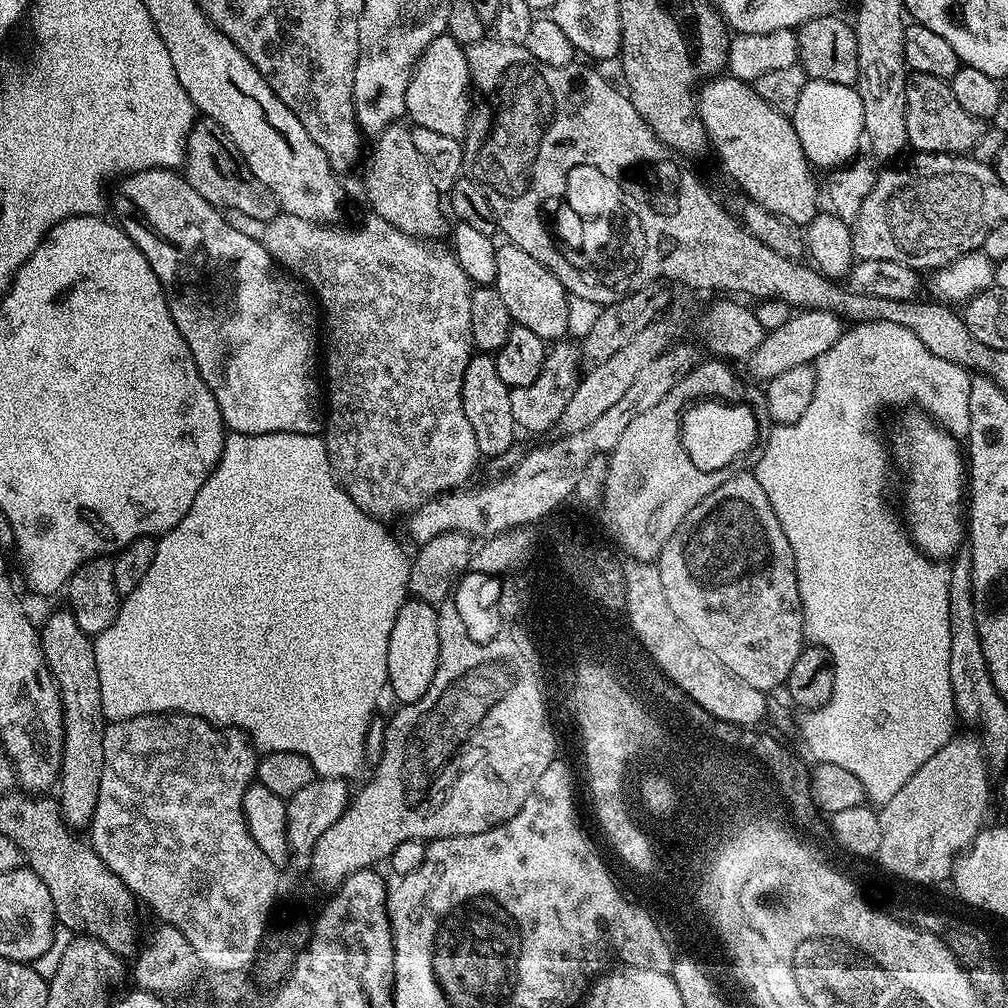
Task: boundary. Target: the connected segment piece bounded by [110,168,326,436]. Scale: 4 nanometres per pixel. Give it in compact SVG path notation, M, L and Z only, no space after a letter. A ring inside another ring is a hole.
M151 168L145 172L133 172L123 177L115 185L115 188L116 197L113 200L111 197L110 200L110 208L116 211L115 223L119 224L121 230L136 243L138 250L142 250L146 262L150 262L150 270L154 270L158 282L164 287L164 297L170 306L174 326L178 326L186 346L190 346L190 354L194 358L196 369L199 370L200 377L206 382L206 386L210 386L210 390L218 402L218 410L222 410L225 429L238 434L293 432L303 436L317 435L326 423L326 416L322 411L322 388L321 385L320 388L316 385L318 308L313 297L291 275L281 271L261 241L250 238L249 235L242 234L241 231L234 230L226 222L223 211L214 207L210 202L206 202L206 198L202 198L202 194L198 194L198 190L194 190L194 186L190 186L190 182L184 179L179 171L171 168Z

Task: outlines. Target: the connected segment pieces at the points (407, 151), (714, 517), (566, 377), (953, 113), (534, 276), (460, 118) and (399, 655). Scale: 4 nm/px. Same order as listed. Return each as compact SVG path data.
M397 122L395 124L391 124L389 128L386 130L382 130L379 136L375 137L374 143L376 144L372 148L372 153L368 156L368 165L364 168L364 196L368 199L368 204L373 213L375 215L380 216L386 222L390 222L390 226L394 226L398 231L406 233L408 236L414 236L417 240L426 240L429 242L439 241L441 238L440 235L447 233L450 228L450 223L448 224L448 220L444 217L444 212L440 209L440 192L436 187L438 187L437 181L434 179L431 172L428 171L428 167L426 166L426 162L422 158L422 154L418 154L418 150L414 147L414 142L412 141L412 128L406 126L403 128L403 123Z
M738 474L734 478L722 482L722 486L715 488L710 494L706 494L706 498L702 498L702 502L698 502L698 506L694 506L694 510L690 510L690 514L686 514L686 518L678 526L678 530L674 530L672 537L659 549L658 560L659 556L658 574L662 578L662 590L666 590L666 602L670 602L670 610L674 610L674 618L678 618L678 622L682 622L684 629L706 651L714 654L714 658L723 662L743 684L756 688L765 694L771 693L771 688L776 688L779 684L781 687L787 681L794 662L798 662L798 654L806 647L804 615L798 594L796 563L794 562L794 554L790 550L790 542L770 506L770 498L766 498L766 490L762 490L762 486L756 481L755 475Z
M568 338L553 343L545 351L542 374L538 374L538 378L534 378L534 382L530 382L530 386L518 386L510 391L510 410L514 414L514 422L516 423L517 429L524 431L525 428L528 432L544 432L547 428L551 428L551 430L555 429L559 419L562 418L563 410L569 405L570 398L573 398L576 392L576 386L580 383L581 377L581 345Z
M921 72L909 75L906 90L906 134L909 145L916 152L968 154L973 151L985 129L981 120L966 114L966 110L958 106L958 98L954 98L949 81Z
M504 242L497 247L498 270L496 271L495 288L498 294L502 294L506 302L506 310L510 310L515 323L526 326L538 338L545 342L556 342L568 336L568 323L566 322L566 310L570 293L526 250L518 250L518 246Z
M447 34L434 38L420 56L410 78L410 86L406 86L404 111L407 119L412 119L411 123L418 128L463 137L474 107L473 88L465 45L454 42L454 38Z
M419 598L405 599L404 605L398 610L394 630L390 630L387 687L400 699L401 705L418 702L418 698L430 690L430 682L434 682L440 653L437 615L433 605Z

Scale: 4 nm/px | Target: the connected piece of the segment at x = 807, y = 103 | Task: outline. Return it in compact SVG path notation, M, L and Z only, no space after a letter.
M809 80L802 90L802 98L798 98L798 106L794 106L790 119L798 134L804 157L817 169L835 170L849 163L857 155L856 147L862 144L862 98L851 84Z

